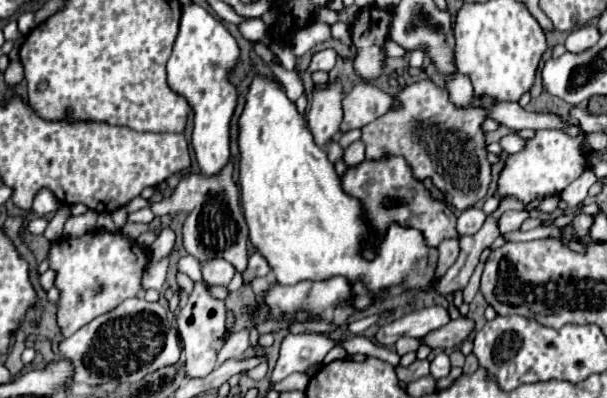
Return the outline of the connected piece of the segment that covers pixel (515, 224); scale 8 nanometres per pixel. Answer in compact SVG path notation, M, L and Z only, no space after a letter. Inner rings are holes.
M509 210L509 212L503 212L501 220L499 220L499 230L501 234L507 234L507 232L515 232L521 228L521 224L529 218L529 212L527 210Z

